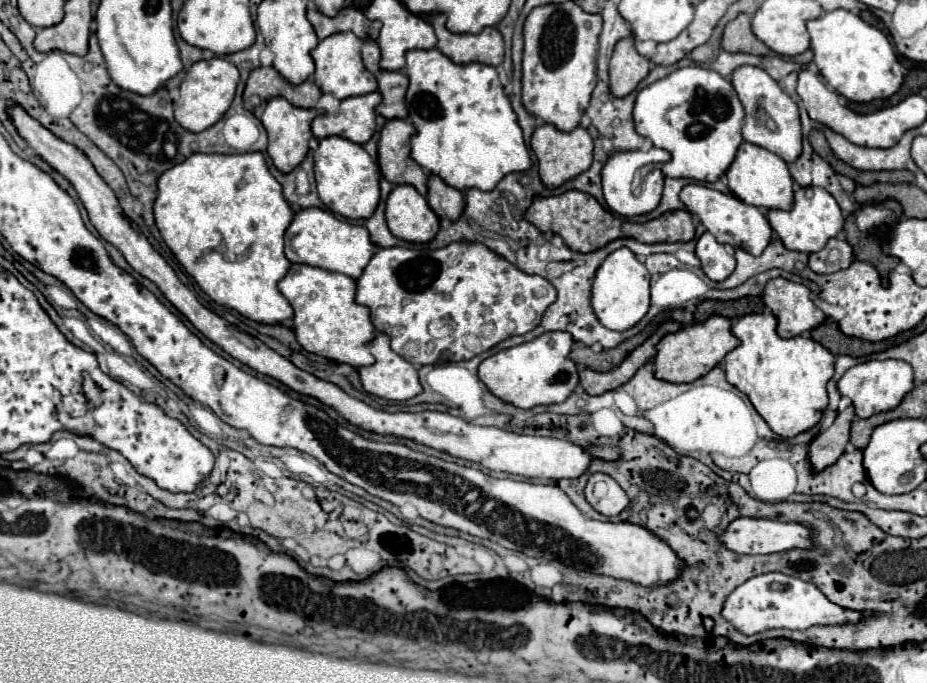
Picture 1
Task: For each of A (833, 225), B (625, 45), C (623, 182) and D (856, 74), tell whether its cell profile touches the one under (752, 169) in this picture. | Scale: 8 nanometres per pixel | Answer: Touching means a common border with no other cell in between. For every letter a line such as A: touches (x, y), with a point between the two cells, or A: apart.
A: touches (784, 209)
B: apart
C: apart
D: apart

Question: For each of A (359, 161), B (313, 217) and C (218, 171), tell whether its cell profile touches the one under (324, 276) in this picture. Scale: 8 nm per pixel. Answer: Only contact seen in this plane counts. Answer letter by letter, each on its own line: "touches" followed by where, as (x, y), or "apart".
A: apart
B: touches (325, 269)
C: touches (284, 295)

